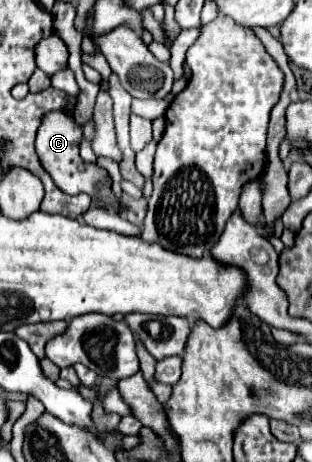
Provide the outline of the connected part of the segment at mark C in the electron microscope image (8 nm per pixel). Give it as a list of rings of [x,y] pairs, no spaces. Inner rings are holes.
[[[52,112],[52,114],[46,114],[42,124],[40,124],[40,130],[38,130],[38,136],[36,136],[36,152],[38,152],[38,158],[42,162],[42,168],[50,174],[50,178],[54,178],[54,184],[66,192],[66,194],[80,194],[80,192],[86,192],[90,196],[96,196],[100,194],[104,198],[104,202],[108,204],[108,208],[114,208],[118,210],[120,214],[126,212],[124,206],[116,204],[114,200],[114,194],[110,188],[104,188],[104,190],[96,190],[96,184],[98,182],[104,182],[108,178],[108,172],[102,170],[100,166],[96,164],[86,164],[82,158],[80,158],[80,140],[82,140],[82,126],[78,126],[74,122],[72,116],[64,114],[64,112]]]

